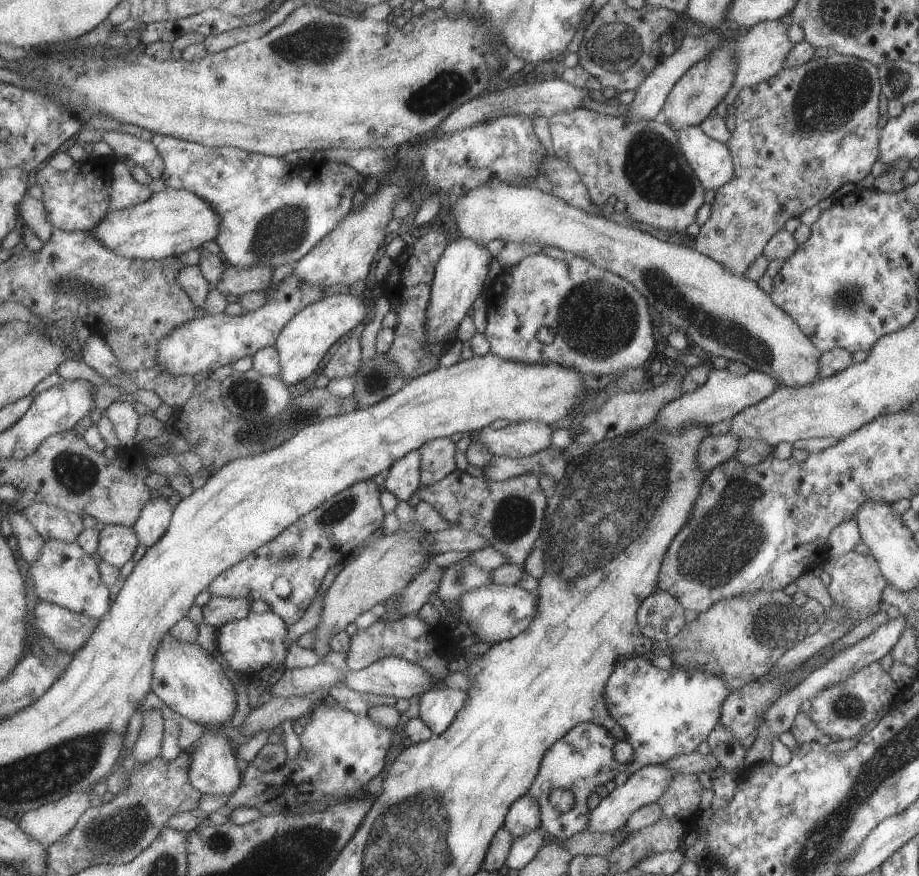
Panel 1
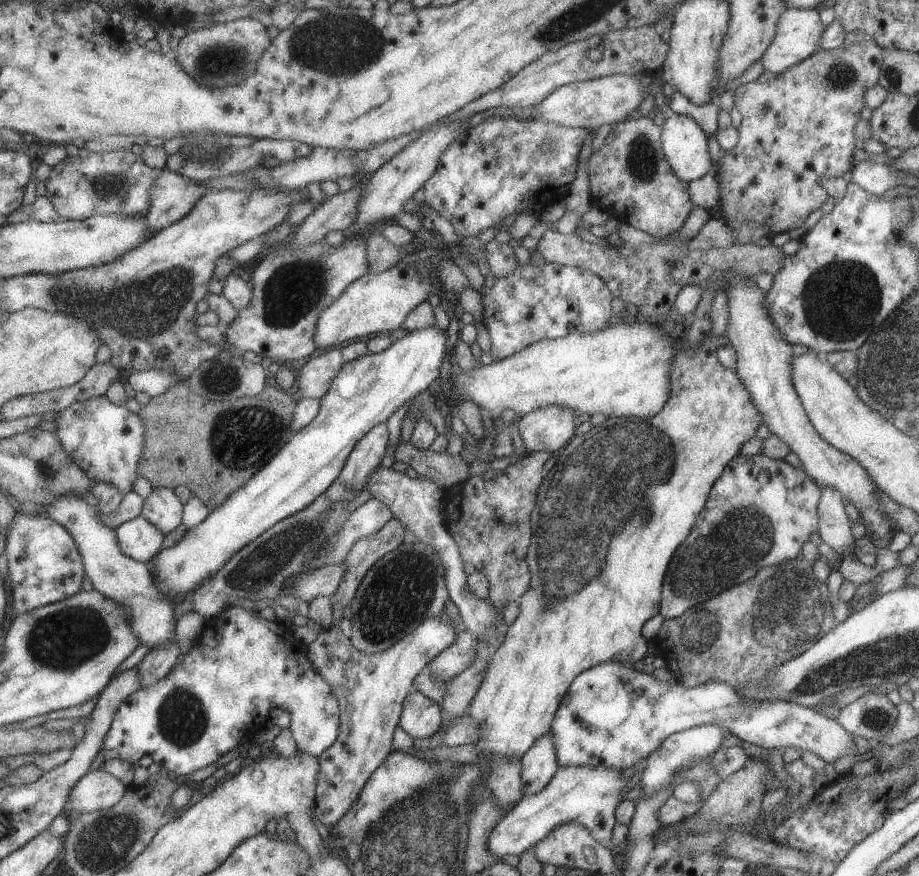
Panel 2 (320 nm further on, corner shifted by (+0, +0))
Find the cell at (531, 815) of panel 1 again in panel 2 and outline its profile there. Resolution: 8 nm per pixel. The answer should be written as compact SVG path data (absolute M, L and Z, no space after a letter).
M552 732L538 736L519 759L522 794L534 795L549 782L559 765Z

